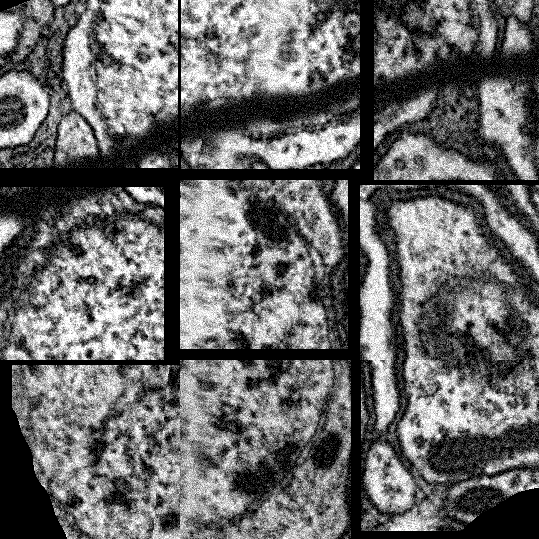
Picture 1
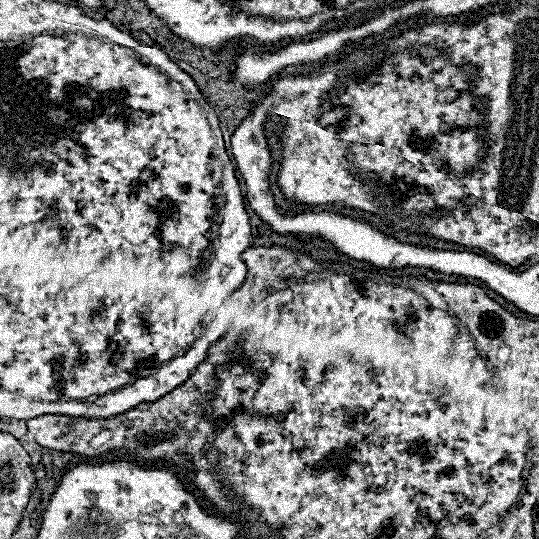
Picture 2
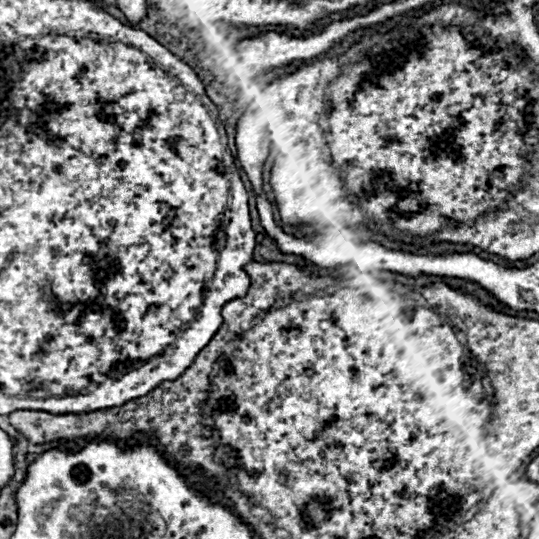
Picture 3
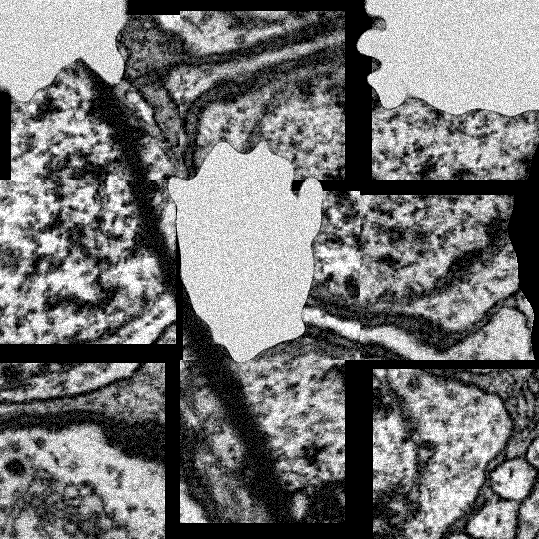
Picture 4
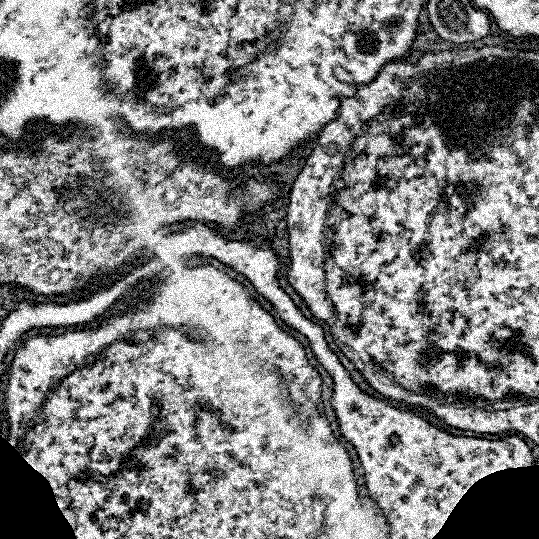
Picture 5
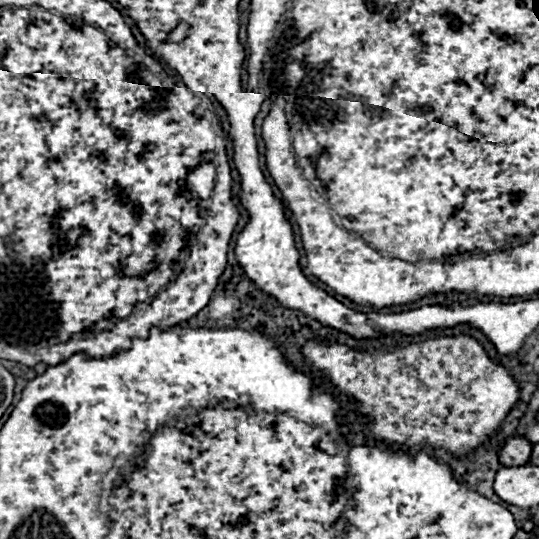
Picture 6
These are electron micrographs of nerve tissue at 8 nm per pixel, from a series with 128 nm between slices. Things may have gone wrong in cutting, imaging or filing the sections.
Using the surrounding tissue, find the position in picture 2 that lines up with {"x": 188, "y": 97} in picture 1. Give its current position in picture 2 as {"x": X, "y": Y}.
{"x": 41, "y": 311}

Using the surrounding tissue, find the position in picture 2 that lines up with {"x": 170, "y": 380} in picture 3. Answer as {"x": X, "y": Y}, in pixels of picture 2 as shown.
{"x": 191, "y": 383}

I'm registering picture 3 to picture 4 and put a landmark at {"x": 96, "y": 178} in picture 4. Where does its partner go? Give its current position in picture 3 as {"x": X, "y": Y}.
{"x": 103, "y": 176}

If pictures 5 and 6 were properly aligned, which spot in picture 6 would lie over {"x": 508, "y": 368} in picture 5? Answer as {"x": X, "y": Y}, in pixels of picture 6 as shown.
{"x": 58, "y": 49}

